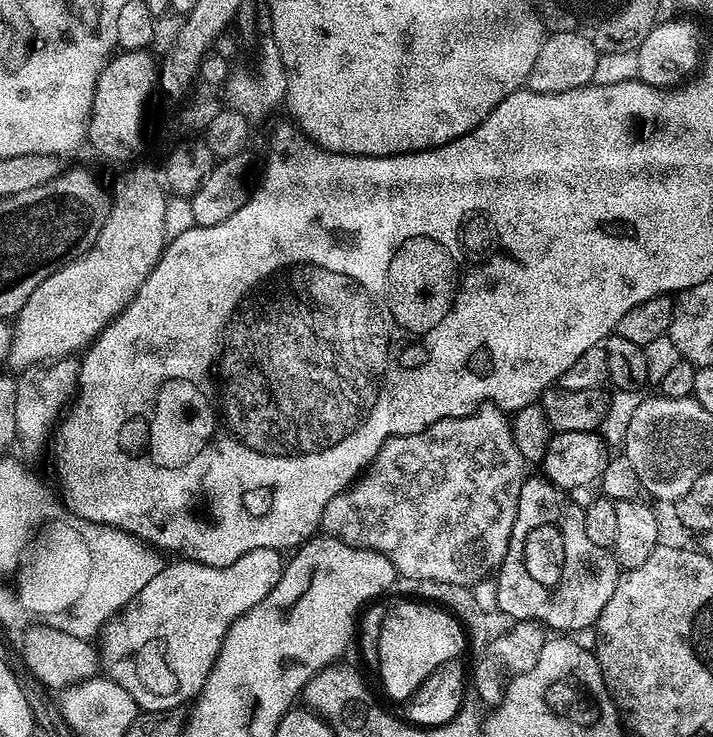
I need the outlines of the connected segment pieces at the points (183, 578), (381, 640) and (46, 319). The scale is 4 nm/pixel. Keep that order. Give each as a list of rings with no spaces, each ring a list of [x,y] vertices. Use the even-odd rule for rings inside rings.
[[[263,548],[262,550],[250,550],[250,554],[246,554],[242,558],[238,558],[238,562],[236,564],[231,564],[230,566],[226,566],[225,568],[219,568],[218,566],[206,566],[205,564],[197,564],[195,562],[179,562],[180,564],[168,564],[165,563],[163,565],[162,570],[156,575],[155,580],[151,580],[150,582],[146,582],[146,586],[142,586],[142,590],[140,591],[140,595],[136,596],[131,604],[127,604],[124,607],[123,612],[116,613],[115,617],[108,621],[102,635],[99,637],[98,640],[98,651],[100,653],[100,659],[102,661],[103,667],[106,669],[106,676],[107,679],[113,680],[114,682],[118,682],[118,686],[122,686],[122,690],[126,690],[126,694],[130,694],[130,698],[134,698],[134,702],[136,703],[137,709],[140,710],[157,710],[160,709],[162,711],[169,711],[172,707],[177,707],[179,704],[187,705],[189,702],[195,701],[196,697],[200,695],[200,691],[206,686],[208,682],[208,676],[212,673],[212,668],[216,665],[216,659],[220,654],[220,647],[222,646],[224,640],[223,637],[227,635],[228,631],[230,630],[232,623],[231,621],[237,620],[240,616],[245,616],[249,612],[250,609],[254,606],[258,606],[258,602],[262,598],[266,598],[266,594],[270,590],[274,590],[274,586],[277,580],[282,578],[282,574],[284,573],[284,566],[286,563],[285,557],[280,557],[275,548]]]
[[[408,602],[392,608],[384,616],[380,624],[380,637],[376,640],[376,660],[380,663],[380,684],[384,692],[392,700],[407,702],[427,682],[432,674],[446,662],[457,659],[461,655],[464,644],[466,648],[466,632],[459,620],[451,612],[432,602]]]
[[[136,168],[125,174],[124,181],[116,188],[116,196],[114,192],[111,197],[108,217],[94,246],[90,246],[86,254],[74,258],[74,262],[62,266],[62,270],[50,274],[50,278],[46,278],[46,282],[42,282],[42,286],[38,286],[38,290],[34,290],[30,298],[26,298],[26,306],[22,306],[22,310],[14,318],[10,360],[13,365],[17,364],[17,369],[41,365],[87,349],[100,331],[134,299],[166,247],[166,237],[169,235],[167,195],[169,193],[157,169],[155,172],[152,168]]]

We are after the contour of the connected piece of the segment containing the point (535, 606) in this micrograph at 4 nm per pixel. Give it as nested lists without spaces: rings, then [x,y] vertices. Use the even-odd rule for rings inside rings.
[[[529,475],[518,494],[518,514],[506,550],[506,558],[495,573],[496,604],[509,621],[531,620],[556,634],[576,634],[583,628],[591,629],[602,614],[602,606],[610,602],[614,586],[618,586],[622,569],[609,549],[594,546],[586,538],[584,508],[568,501],[569,493],[555,488],[543,475]]]

